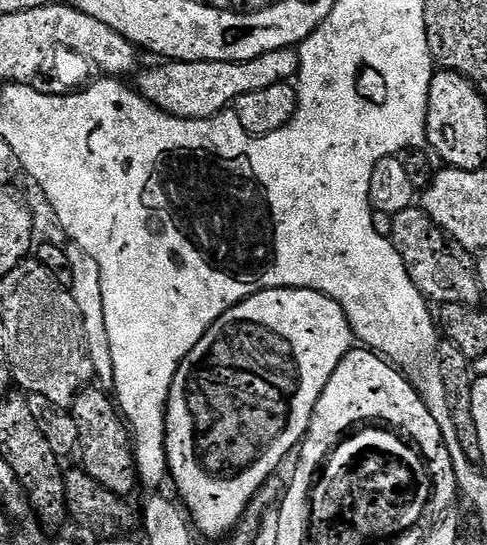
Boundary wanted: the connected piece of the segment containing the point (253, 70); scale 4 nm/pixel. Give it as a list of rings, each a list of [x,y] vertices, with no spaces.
[[[289,48],[257,55],[252,61],[167,61],[155,64],[159,65],[144,68],[134,78],[137,92],[171,117],[205,119],[234,106],[235,100],[241,95],[249,95],[249,91],[261,91],[282,81],[290,82],[299,72],[299,54]]]

